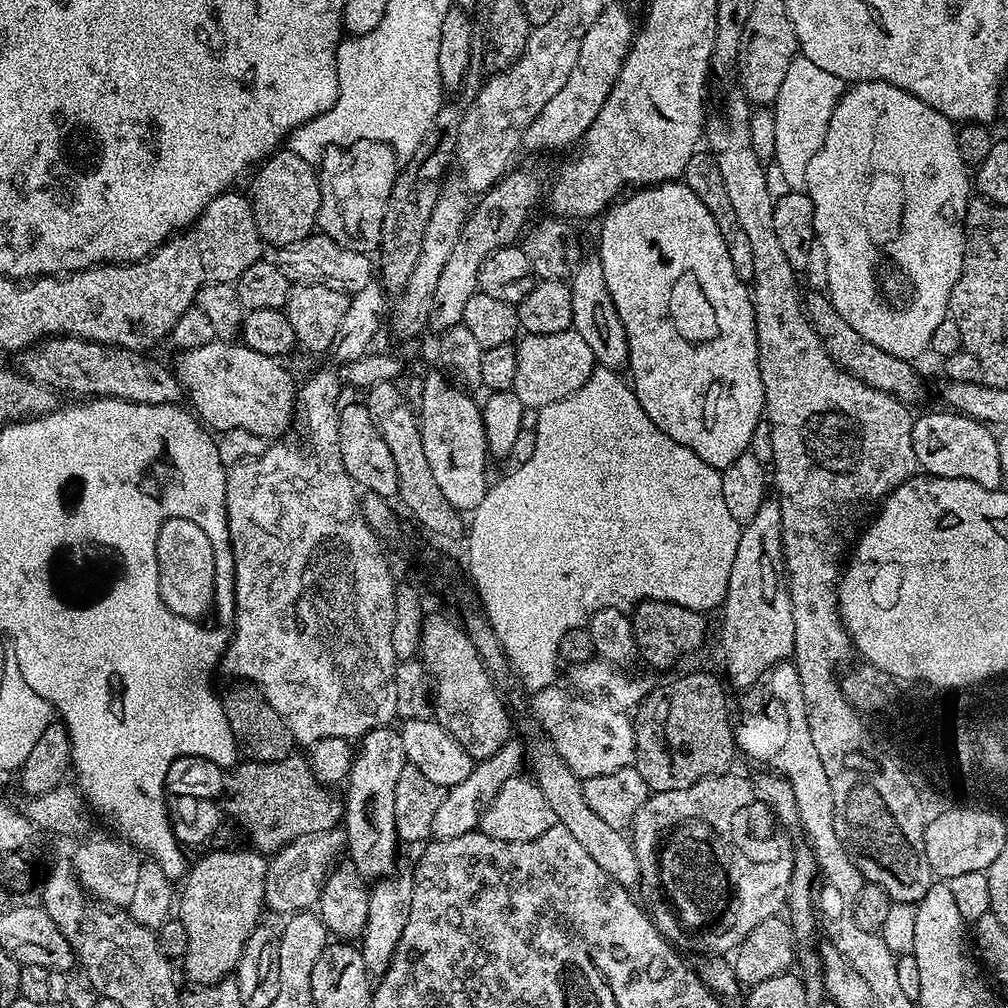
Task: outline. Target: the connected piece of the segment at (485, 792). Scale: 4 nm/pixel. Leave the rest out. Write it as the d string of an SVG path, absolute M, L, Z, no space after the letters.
M515 742L503 744L500 752L494 754L488 760L481 760L473 767L470 778L466 782L455 784L454 787L447 789L442 800L442 806L438 806L438 814L434 814L434 826L432 836L438 840L449 840L458 838L458 834L466 834L473 831L480 823L480 816L489 802L498 794L502 782L506 778L521 775L522 767L526 764L526 748Z

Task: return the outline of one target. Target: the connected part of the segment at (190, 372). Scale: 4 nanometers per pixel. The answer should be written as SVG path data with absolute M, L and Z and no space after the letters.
M217 338L208 344L185 347L181 352L176 364L174 363L176 379L180 381L186 393L191 411L209 429L222 433L241 428L250 434L258 434L263 440L269 442L287 433L284 431L292 420L294 422L294 413L298 408L298 384L292 381L291 374L280 365L283 363L277 357L258 354L258 350L250 350L242 342L229 342Z

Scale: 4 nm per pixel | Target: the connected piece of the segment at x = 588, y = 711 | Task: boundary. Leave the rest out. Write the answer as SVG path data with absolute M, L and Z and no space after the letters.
M549 686L531 693L532 716L548 731L547 739L556 752L581 778L610 774L629 767L636 758L636 743L632 720L627 711L607 699L587 700L584 696L571 696L564 688Z

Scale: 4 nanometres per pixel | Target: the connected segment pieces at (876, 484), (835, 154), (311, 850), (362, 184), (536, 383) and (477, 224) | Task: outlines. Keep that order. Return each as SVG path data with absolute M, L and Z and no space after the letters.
M735 94L724 104L724 113L717 120L709 119L706 124L706 148L716 157L718 170L722 170L722 183L726 185L726 194L730 194L730 203L734 205L734 214L738 217L738 223L742 225L742 231L746 233L746 239L750 241L750 254L754 258L754 274L750 281L750 295L752 297L752 309L756 315L756 341L758 342L758 370L762 374L762 386L764 387L764 411L768 425L772 427L772 441L774 450L772 451L772 462L770 465L770 480L774 485L774 499L782 510L782 546L784 547L784 571L788 578L788 589L790 590L790 606L794 612L794 663L798 670L798 678L802 682L805 693L808 696L809 713L812 713L812 734L815 736L816 748L820 750L822 767L826 769L826 775L830 778L830 790L834 790L834 826L838 830L844 847L852 854L853 860L860 868L865 881L869 884L882 886L886 894L890 894L893 901L909 906L915 905L924 895L926 890L930 890L934 883L934 873L930 862L926 862L926 844L921 843L921 819L920 804L917 804L915 792L909 787L908 781L900 772L896 771L896 766L885 756L880 756L876 752L875 745L868 739L868 733L860 726L860 721L853 716L851 708L840 699L840 694L836 690L835 681L831 679L832 668L836 667L837 661L844 660L845 653L848 652L848 641L845 640L844 632L841 631L840 617L840 594L838 585L842 575L842 565L846 560L846 553L853 547L854 541L861 535L866 521L873 515L874 509L889 496L902 482L906 482L912 476L917 475L918 465L914 454L914 438L912 437L912 421L914 419L909 405L903 404L900 400L895 400L890 394L882 390L874 390L874 386L866 386L858 378L854 378L843 368L839 368L826 354L818 334L813 330L812 324L808 321L808 315L804 313L801 289L796 289L796 278L798 272L791 268L789 259L786 258L785 251L782 250L781 243L778 242L774 232L774 193L768 189L768 176L766 166L754 154L754 146L750 146L750 130L748 129L748 117L750 115L750 105L743 94Z
M862 80L853 83L845 91L830 118L828 137L822 150L818 150L818 154L810 158L810 166L806 166L806 191L813 203L815 243L820 244L826 252L829 274L826 295L831 300L834 310L838 310L838 314L846 318L848 325L858 330L858 334L862 334L866 342L874 342L874 346L886 350L886 354L915 361L916 356L929 351L928 343L930 338L934 338L938 322L942 322L948 316L950 290L954 290L954 282L958 282L964 261L964 215L970 199L968 188L970 192L970 168L962 162L958 154L953 121L945 118L938 110L926 106L922 98L914 98L914 94L885 80Z
M335 828L328 832L303 835L273 853L268 863L265 907L270 912L284 912L283 914L313 909L319 903L325 878L341 857L345 846L343 831Z
M359 140L353 144L324 151L318 165L320 209L316 223L319 231L339 244L363 249L374 230L379 230L391 188L398 173L398 157L381 140Z
M575 330L558 334L525 335L515 345L515 349L517 370L511 391L516 393L528 410L539 410L542 406L550 406L550 402L558 402L558 398L566 398L566 394L574 394L598 367L594 350L586 346L582 334Z
M524 168L518 169L517 172L515 170L509 171L494 187L487 189L481 196L484 197L477 204L475 201L474 207L469 211L468 220L462 226L462 234L458 234L458 242L455 244L454 251L450 254L442 274L438 274L438 286L434 289L434 306L428 315L428 328L431 331L434 330L436 334L446 332L456 325L463 325L466 302L470 302L470 298L478 290L476 279L478 278L478 270L482 270L482 262L485 258L495 248L507 248L515 245L521 239L522 233L529 223L528 215L531 214L532 207L539 200L542 200L542 192L540 196L540 176L536 172L527 172Z

